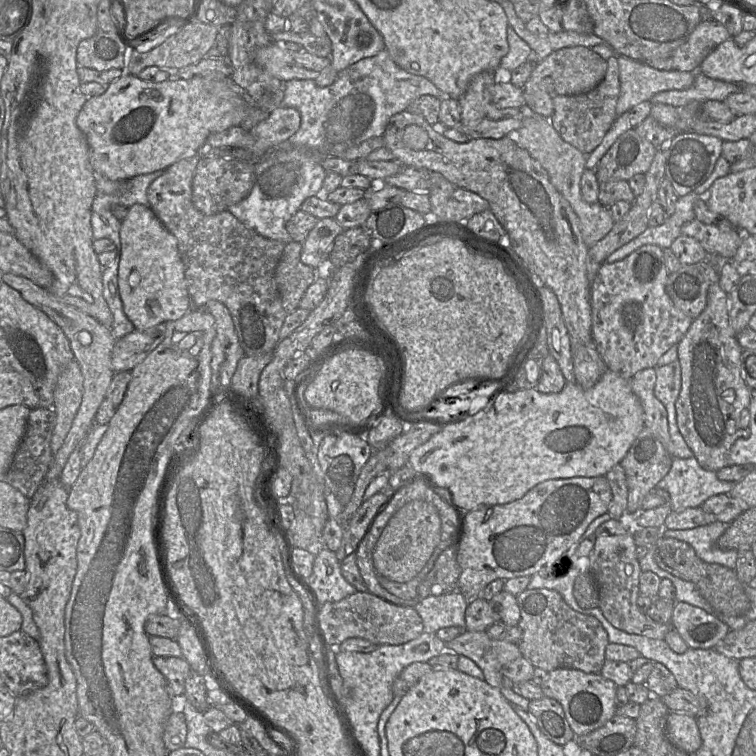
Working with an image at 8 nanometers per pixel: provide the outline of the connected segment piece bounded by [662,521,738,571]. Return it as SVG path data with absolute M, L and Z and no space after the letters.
M715 521L692 529L663 529L662 536L687 542L704 562L720 564L735 571L738 550L721 550L716 544L727 526L728 524Z

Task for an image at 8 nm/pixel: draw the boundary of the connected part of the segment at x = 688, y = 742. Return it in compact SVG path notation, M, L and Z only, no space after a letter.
M669 713L666 735L674 746L688 754L693 754L702 745L697 718L685 713Z

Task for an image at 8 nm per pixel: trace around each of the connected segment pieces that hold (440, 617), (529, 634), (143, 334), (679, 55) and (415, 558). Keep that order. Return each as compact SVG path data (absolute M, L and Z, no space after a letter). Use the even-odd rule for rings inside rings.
M460 591L438 596L428 596L415 604L422 619L424 632L436 633L444 627L456 626L466 629L465 611L468 599Z
M526 589L516 596L520 609L518 626L522 630L522 638L517 644L522 656L535 668L547 672L560 668L581 670L585 673L599 673L604 664L605 650L608 645L608 634L602 624L593 616L573 610L564 601L560 593L552 589Z
M166 323L145 330L134 330L117 339L112 351L111 363L114 372L132 371L164 339Z
M711 19L701 22L672 56L672 70L696 72L704 58L719 44L732 38L727 29Z
M413 500L389 520L372 553L377 574L404 583L413 579L426 565L441 540L441 519L436 507L423 500Z

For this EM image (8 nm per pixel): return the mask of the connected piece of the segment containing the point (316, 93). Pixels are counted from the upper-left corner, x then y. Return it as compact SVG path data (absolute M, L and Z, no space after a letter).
M386 49L350 65L327 87L318 87L311 79L287 81L282 107L295 108L301 115L298 131L288 139L290 149L274 149L260 160L255 165L252 190L227 210L261 236L290 243L293 240L286 223L307 198L316 196L322 189L327 172L321 161L338 157L339 153L370 138L383 136L389 119L423 95L444 97L427 78L400 68Z

